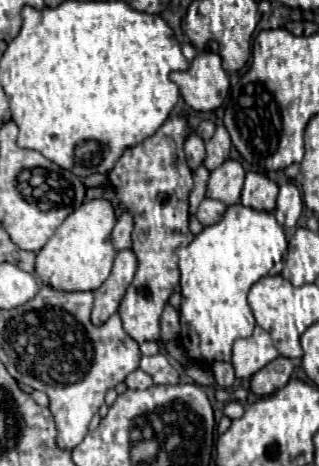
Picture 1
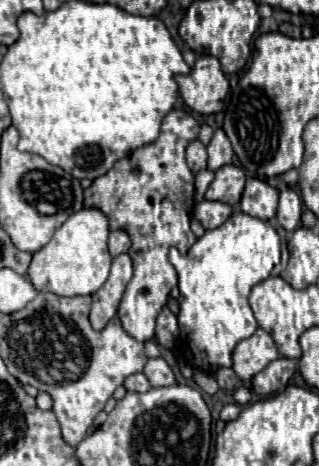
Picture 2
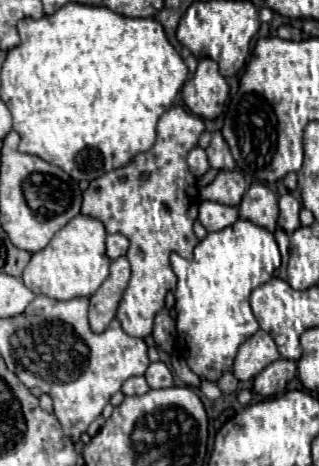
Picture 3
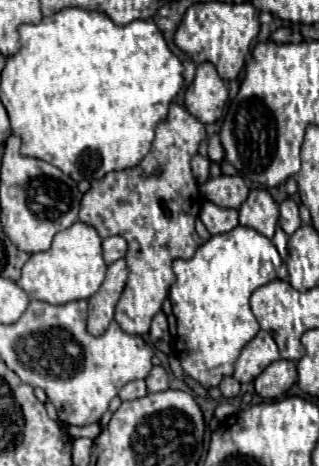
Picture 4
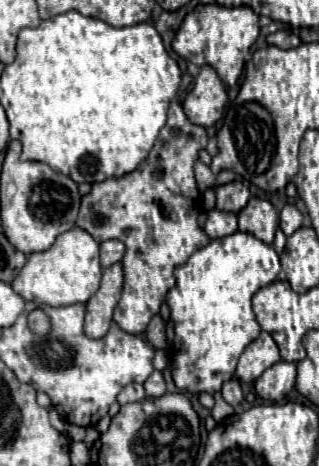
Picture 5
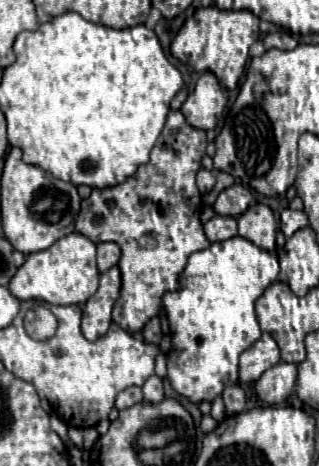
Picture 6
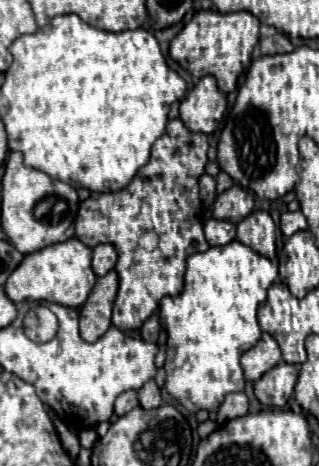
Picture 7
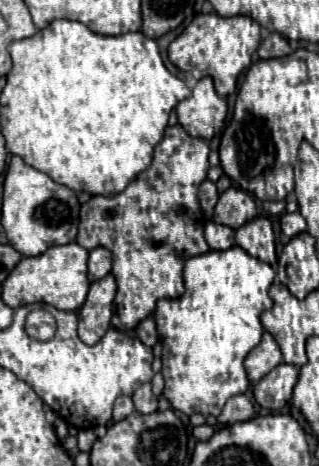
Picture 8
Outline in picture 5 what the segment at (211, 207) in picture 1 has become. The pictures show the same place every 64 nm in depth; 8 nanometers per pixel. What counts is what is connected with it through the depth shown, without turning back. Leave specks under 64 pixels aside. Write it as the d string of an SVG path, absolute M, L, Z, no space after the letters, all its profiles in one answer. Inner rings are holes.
M206 210L206 224L204 224L204 232L214 240L214 238L222 238L228 236L232 232L238 230L238 214L234 212L222 212L222 210Z

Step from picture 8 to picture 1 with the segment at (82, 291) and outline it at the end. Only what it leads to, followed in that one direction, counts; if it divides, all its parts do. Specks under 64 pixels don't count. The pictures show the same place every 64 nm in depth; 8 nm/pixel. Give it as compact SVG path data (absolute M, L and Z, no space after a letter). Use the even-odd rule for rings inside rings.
M86 200L76 212L72 212L64 224L56 230L52 240L36 254L36 274L44 284L52 284L52 288L60 288L66 292L72 290L96 290L108 278L114 262L114 246L110 240L110 232L116 224L114 206L110 200Z

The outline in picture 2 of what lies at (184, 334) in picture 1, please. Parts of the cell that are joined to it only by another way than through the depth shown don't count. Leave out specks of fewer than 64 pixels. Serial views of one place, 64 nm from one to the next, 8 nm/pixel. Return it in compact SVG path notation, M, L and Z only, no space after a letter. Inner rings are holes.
M234 210L222 226L206 230L186 254L180 254L178 250L170 252L170 262L178 270L180 340L190 364L210 374L220 366L232 364L234 346L252 336L258 328L248 304L248 294L252 286L266 280L275 264L280 262L281 245L281 237L272 220Z

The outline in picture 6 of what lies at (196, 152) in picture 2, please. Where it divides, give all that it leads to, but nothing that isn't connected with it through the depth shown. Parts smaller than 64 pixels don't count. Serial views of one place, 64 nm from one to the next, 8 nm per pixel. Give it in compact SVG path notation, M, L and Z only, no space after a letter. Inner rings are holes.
M200 168L200 170L198 170L198 174L196 174L196 182L198 182L198 190L200 190L202 194L206 194L206 192L210 192L210 190L212 190L212 186L214 186L216 178L214 178L214 174L212 174L210 170Z

